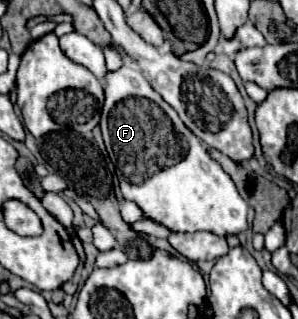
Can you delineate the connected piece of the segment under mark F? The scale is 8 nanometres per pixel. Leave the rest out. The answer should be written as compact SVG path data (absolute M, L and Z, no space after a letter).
M121 67L105 75L105 105L101 111L101 133L107 153L115 165L121 193L135 201L143 213L171 231L211 231L217 235L239 235L247 229L247 203L241 199L233 179L209 155L207 147L183 125L179 115L149 85L135 67Z

